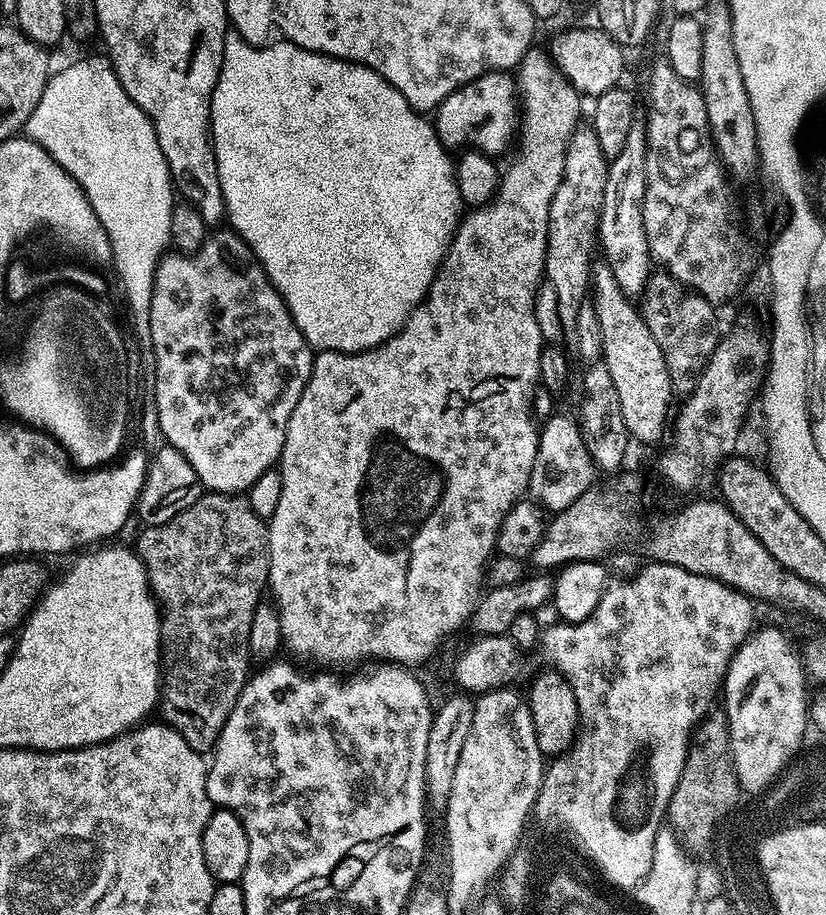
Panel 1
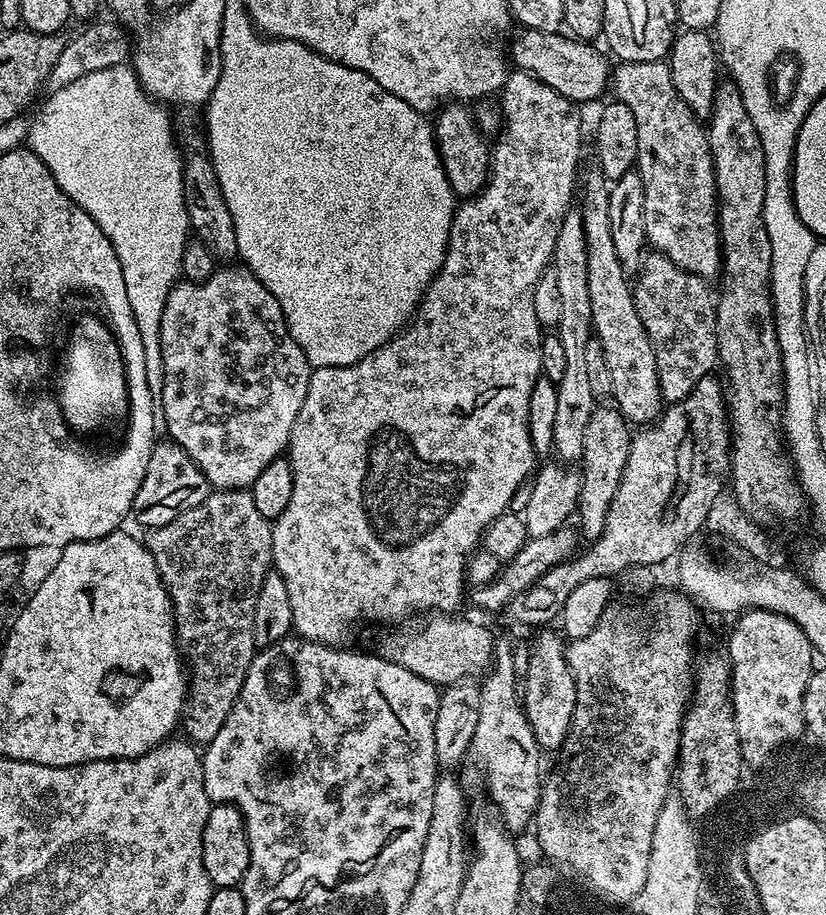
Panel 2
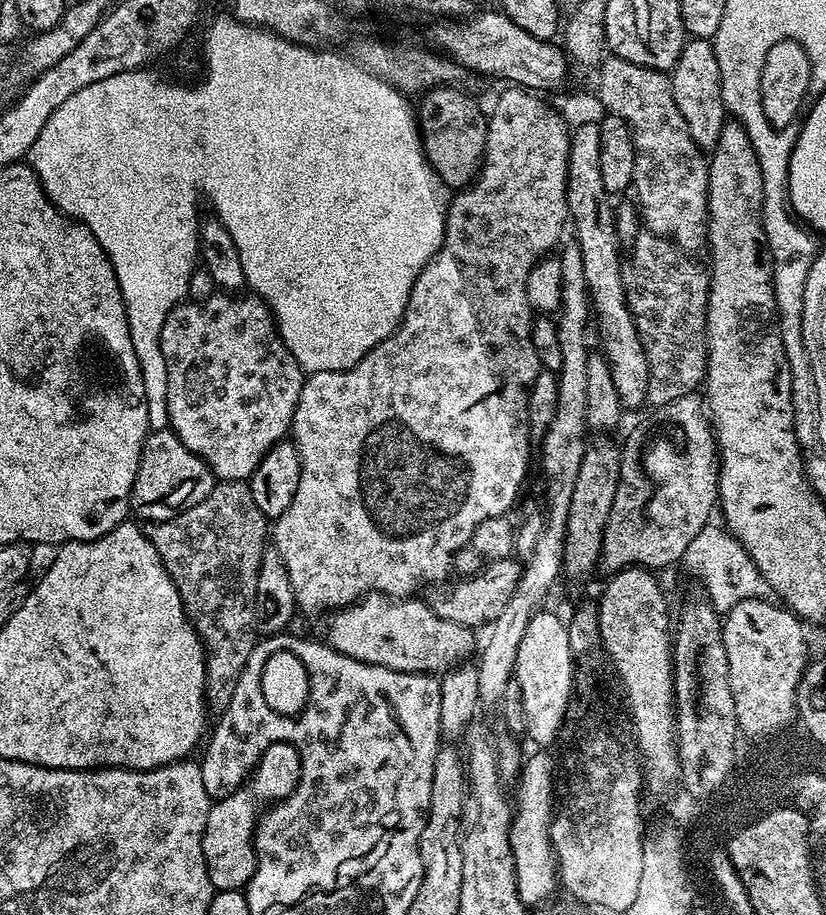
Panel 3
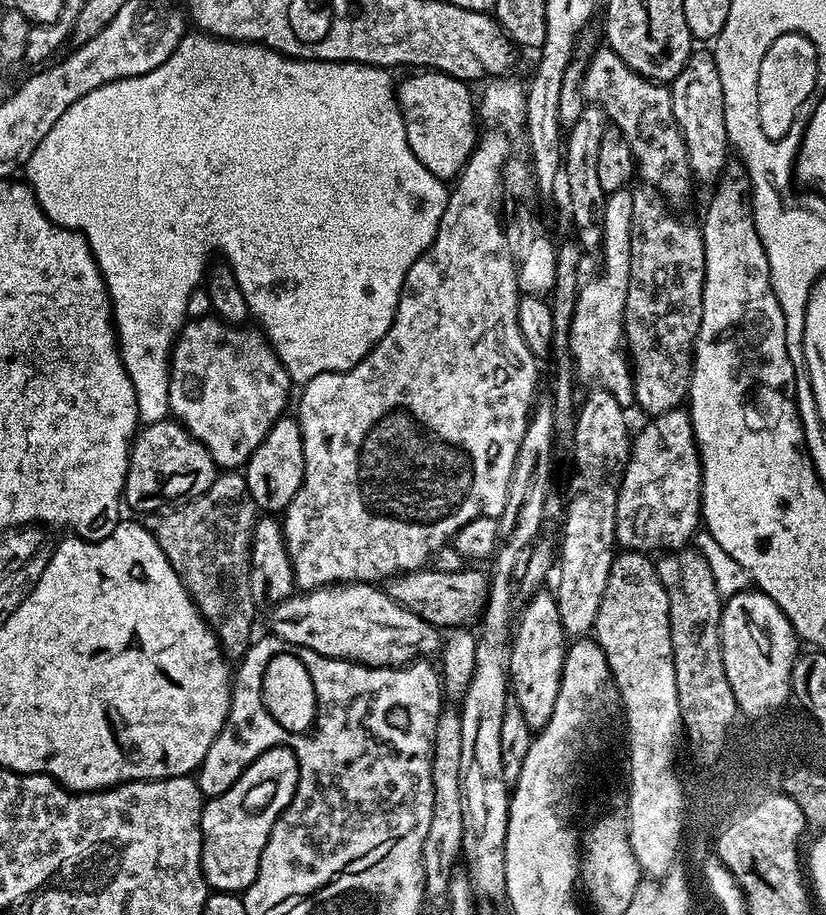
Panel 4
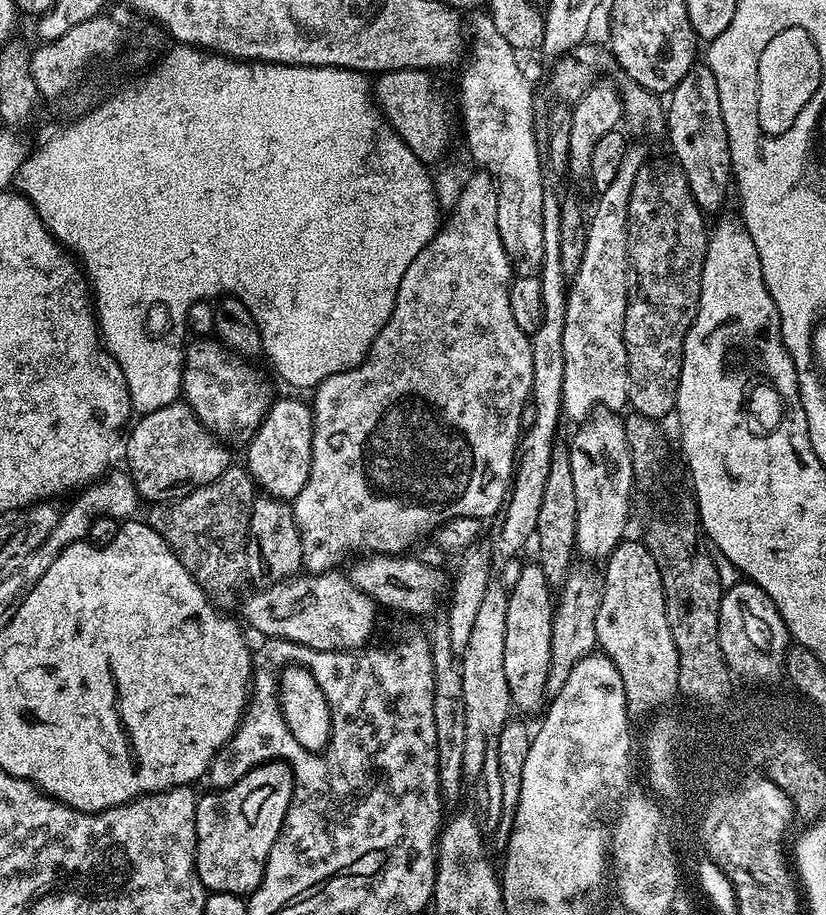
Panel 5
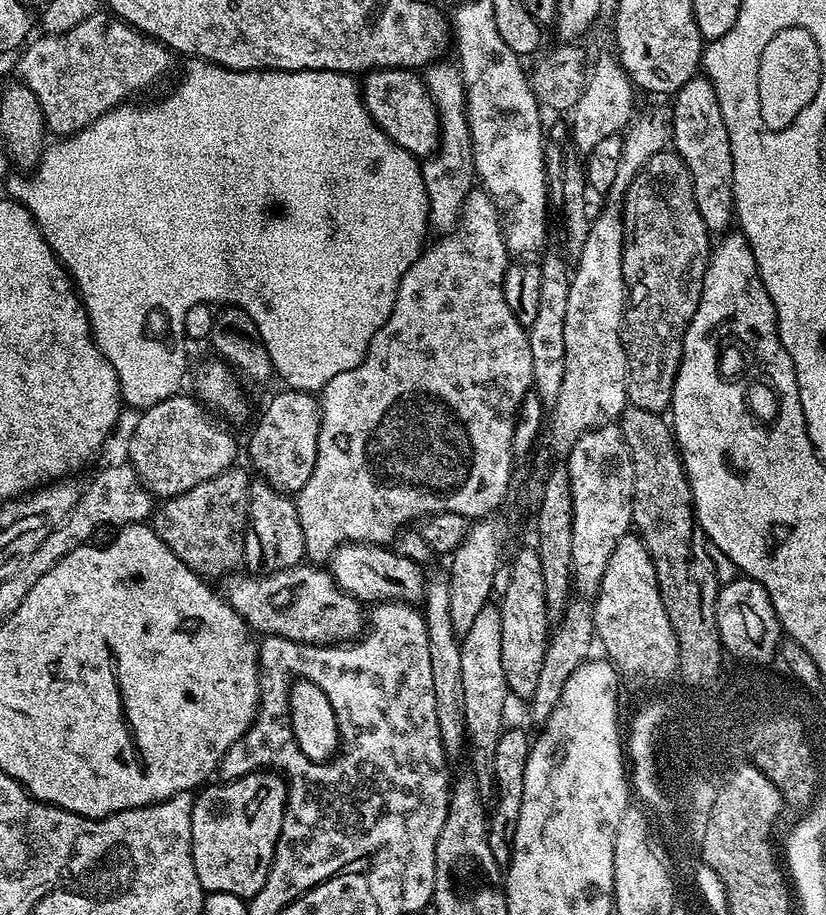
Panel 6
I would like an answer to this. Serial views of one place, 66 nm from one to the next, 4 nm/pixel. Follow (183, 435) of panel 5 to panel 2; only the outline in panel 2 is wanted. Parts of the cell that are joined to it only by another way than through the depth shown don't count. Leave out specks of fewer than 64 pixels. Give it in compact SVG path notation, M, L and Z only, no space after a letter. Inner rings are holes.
M160 438L148 453L146 474L140 477L138 490L132 494L131 515L136 516L137 522L144 524L145 529L166 526L166 522L170 522L170 518L178 518L182 510L198 506L198 502L206 499L209 491L208 479L194 458L190 458L190 454L186 454L186 450L182 450L182 446L170 438Z

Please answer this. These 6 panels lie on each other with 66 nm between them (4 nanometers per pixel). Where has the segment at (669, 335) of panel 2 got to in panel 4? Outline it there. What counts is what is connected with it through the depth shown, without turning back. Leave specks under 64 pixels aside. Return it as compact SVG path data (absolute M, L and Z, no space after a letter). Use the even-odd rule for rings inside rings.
M641 183L639 187L631 189L634 218L630 222L630 286L624 307L624 339L630 353L635 407L651 418L681 407L688 399L692 351L702 326L706 258L701 225L675 216L663 194L651 184Z

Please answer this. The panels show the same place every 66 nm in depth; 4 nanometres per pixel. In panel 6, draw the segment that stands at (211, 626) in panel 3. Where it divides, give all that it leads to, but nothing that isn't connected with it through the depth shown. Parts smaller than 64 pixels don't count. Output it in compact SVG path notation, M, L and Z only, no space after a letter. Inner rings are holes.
M233 466L222 474L194 486L194 490L186 490L177 496L167 497L164 504L159 505L158 510L153 511L150 517L150 526L156 531L156 535L166 542L166 546L175 554L191 572L201 578L223 577L232 574L239 569L244 562L244 539L248 529L248 491L252 485L250 476Z

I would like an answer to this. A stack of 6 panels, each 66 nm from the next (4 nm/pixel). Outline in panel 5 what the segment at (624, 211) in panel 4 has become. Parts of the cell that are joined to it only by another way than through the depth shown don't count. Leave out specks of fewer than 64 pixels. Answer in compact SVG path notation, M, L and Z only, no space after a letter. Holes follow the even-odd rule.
M630 146L626 150L626 158L622 158L622 167L618 169L618 174L606 190L602 190L595 197L596 205L592 208L592 216L587 217L586 232L586 250L582 257L581 269L578 270L577 276L570 281L570 287L567 289L565 330L562 335L562 347L565 354L565 376L562 378L562 404L563 415L568 416L575 422L583 422L592 415L597 406L603 406L607 411L619 413L628 408L628 395L630 394L630 378L628 377L628 355L626 354L626 342L624 341L624 323L626 322L626 310L628 309L628 298L630 295L630 265L628 263L628 219L630 218L630 190L634 190L634 182L638 178L638 170L645 167L644 152L636 146Z

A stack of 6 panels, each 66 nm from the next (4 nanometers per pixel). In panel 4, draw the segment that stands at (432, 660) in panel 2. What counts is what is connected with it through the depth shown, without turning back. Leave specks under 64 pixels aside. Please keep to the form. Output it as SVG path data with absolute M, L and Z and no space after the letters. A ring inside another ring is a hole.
M372 582L367 584L329 584L326 588L314 588L301 591L299 594L294 594L290 598L286 598L281 604L271 609L270 616L272 616L272 628L270 628L271 635L282 638L294 646L306 646L310 650L314 650L323 656L333 656L335 660L350 660L374 668L398 668L413 663L421 658L432 658L432 655L435 657L442 648L441 629L434 627L433 624L426 622L422 618L418 618L418 614L414 614L409 608L403 608L398 602L394 602L394 598L390 598L383 587L377 586Z

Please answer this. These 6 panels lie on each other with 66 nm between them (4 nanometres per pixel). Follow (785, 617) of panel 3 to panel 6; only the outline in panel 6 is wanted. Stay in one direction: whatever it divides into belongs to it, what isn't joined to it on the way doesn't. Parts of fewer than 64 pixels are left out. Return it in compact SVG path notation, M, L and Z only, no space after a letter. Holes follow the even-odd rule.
M737 576L721 587L716 603L716 621L720 627L720 643L723 651L752 664L768 664L778 656L782 643L780 620L776 616L768 591L757 580Z

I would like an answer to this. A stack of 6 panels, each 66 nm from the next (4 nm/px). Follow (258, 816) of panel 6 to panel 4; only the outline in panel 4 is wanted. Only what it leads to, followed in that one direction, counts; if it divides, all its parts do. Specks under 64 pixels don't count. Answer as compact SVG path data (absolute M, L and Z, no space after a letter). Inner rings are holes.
M271 748L258 757L222 794L211 797L202 810L202 870L209 889L243 893L254 882L262 850L276 819L294 798L300 781L298 758L292 749Z

